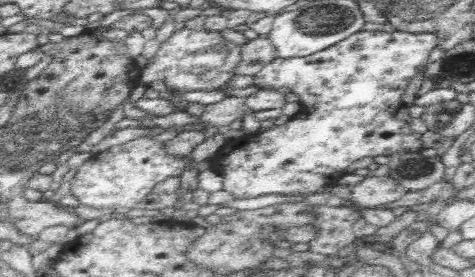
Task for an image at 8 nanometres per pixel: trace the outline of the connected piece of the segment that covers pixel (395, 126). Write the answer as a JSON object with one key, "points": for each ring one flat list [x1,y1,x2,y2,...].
{"points":[[387,21,380,25,380,29,376,31,358,31,346,39,335,43,332,47,327,47,322,51,317,51,312,55,299,58,276,58,272,63,265,65,255,76,255,85,260,88,268,88,277,90,279,87,288,87,290,92,297,94,299,103,304,105,304,112,301,112,297,116,290,118,287,123,280,126,274,126,271,129,267,129,263,134,258,133,245,136,241,141,231,142,221,148,213,159,212,168,223,178,224,191,234,194,235,199,249,199,256,198,264,195,281,195,281,196,308,196,315,192,320,191,321,188,326,187,326,179,328,176,341,177,347,174,347,167,357,160,361,160,366,157,375,158,377,156,391,156,398,153,398,151,406,150,412,153,419,153,422,149,422,137,419,134,411,132,408,125,404,121,399,121,394,118,398,109,404,105,402,103,402,95,404,95,404,89,410,85,412,77,418,72,423,72,426,63,428,63,428,55,434,47,438,45,436,34,427,34,426,32,402,32,398,31,391,23]]}

